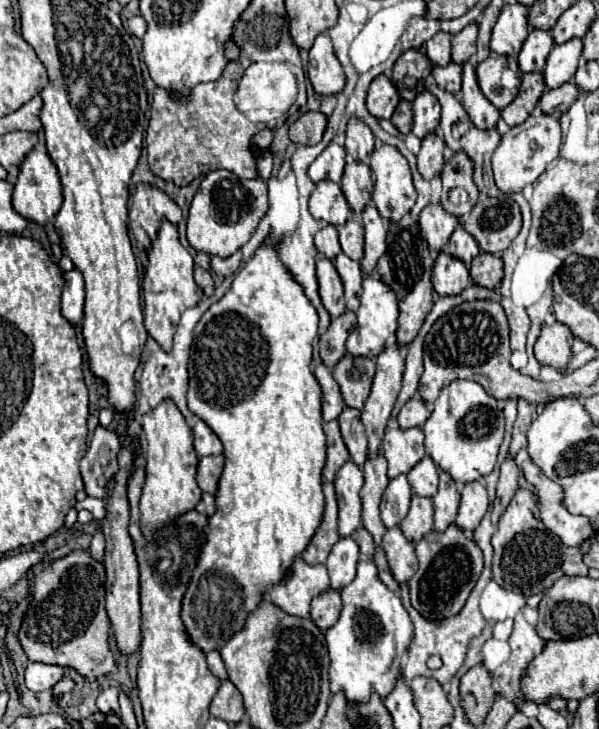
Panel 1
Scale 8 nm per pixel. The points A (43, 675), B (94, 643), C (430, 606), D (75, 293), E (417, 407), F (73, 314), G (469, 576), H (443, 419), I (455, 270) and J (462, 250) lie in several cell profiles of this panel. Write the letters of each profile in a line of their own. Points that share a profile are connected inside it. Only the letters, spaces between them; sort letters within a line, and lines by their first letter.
A
B
C G
D F
E
H
I
J

